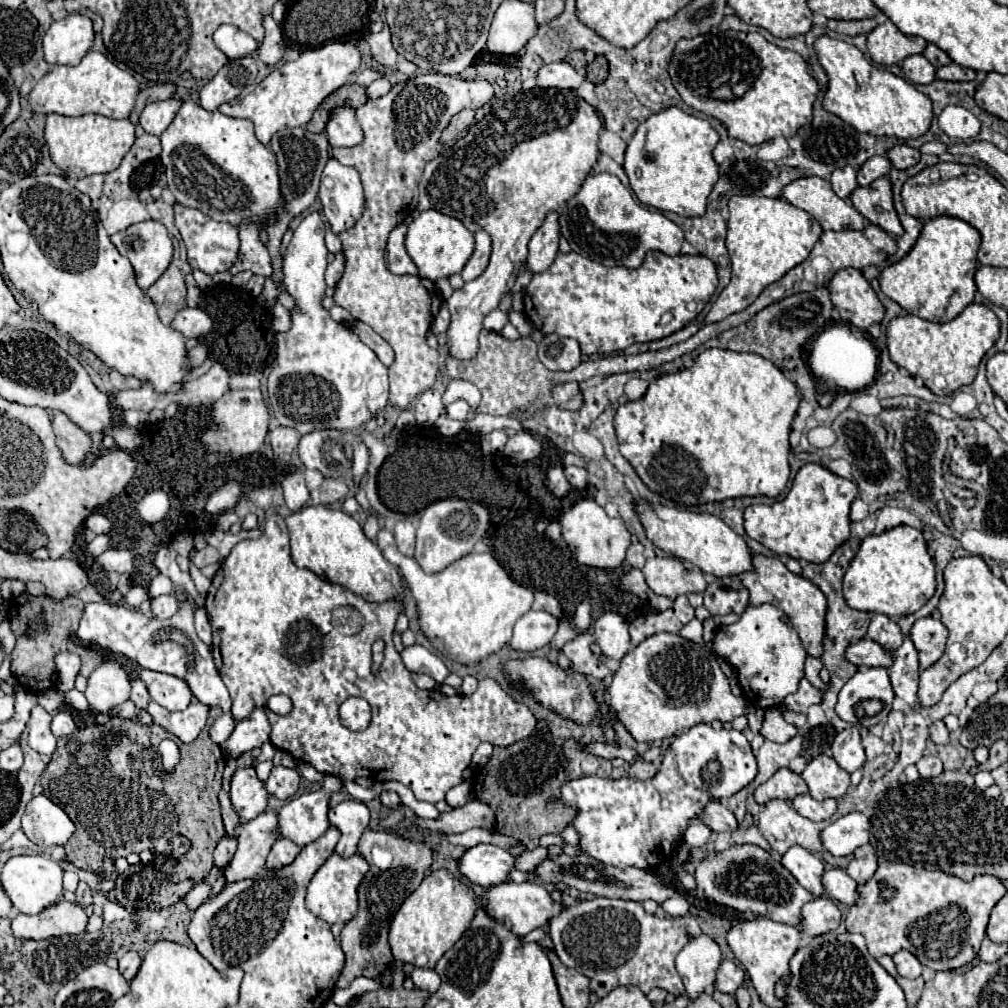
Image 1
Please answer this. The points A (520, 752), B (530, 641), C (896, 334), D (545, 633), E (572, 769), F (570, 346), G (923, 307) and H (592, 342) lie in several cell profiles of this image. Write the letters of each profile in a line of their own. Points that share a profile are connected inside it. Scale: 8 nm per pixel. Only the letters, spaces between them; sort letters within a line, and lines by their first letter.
A E
B D
C
F
G
H

